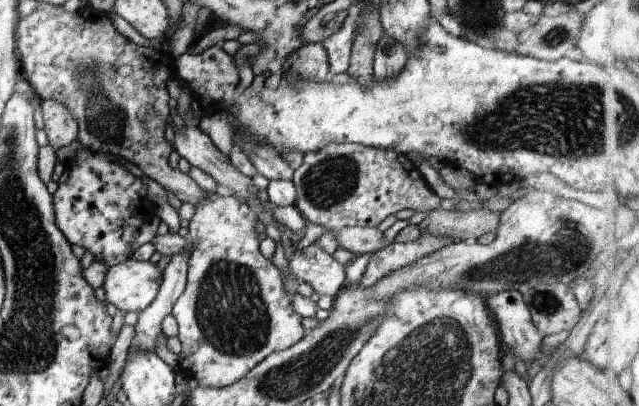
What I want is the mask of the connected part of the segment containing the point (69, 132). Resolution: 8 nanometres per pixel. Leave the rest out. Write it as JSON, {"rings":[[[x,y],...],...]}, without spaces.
{"rings":[[[56,100],[42,102],[43,126],[48,143],[59,149],[74,143],[78,138],[78,122],[65,105]]]}

